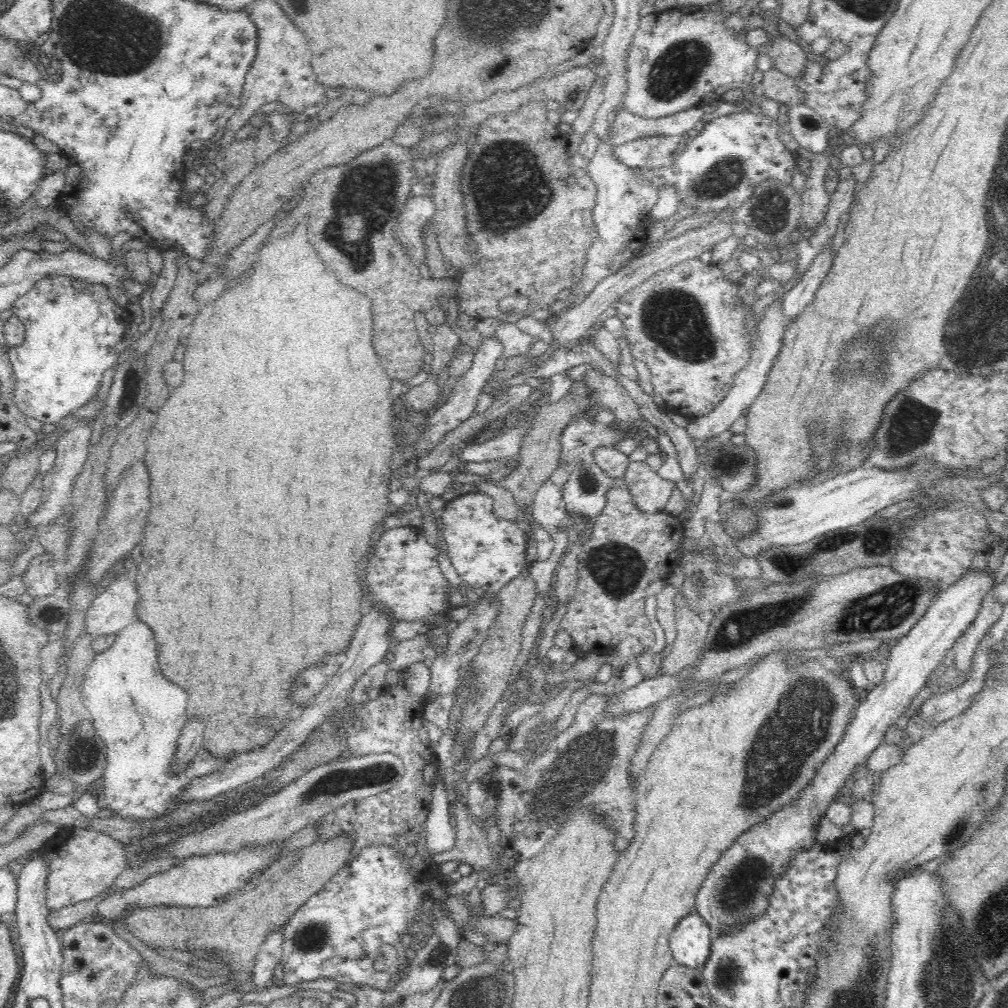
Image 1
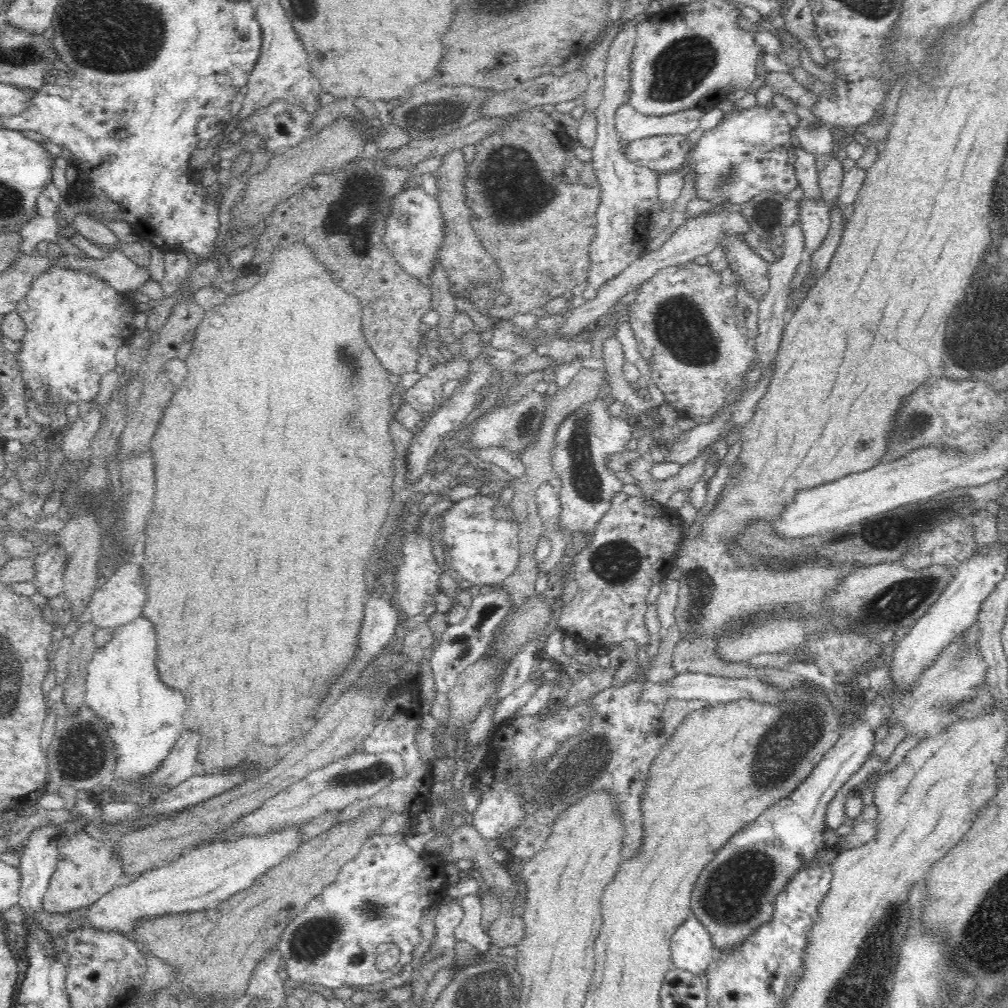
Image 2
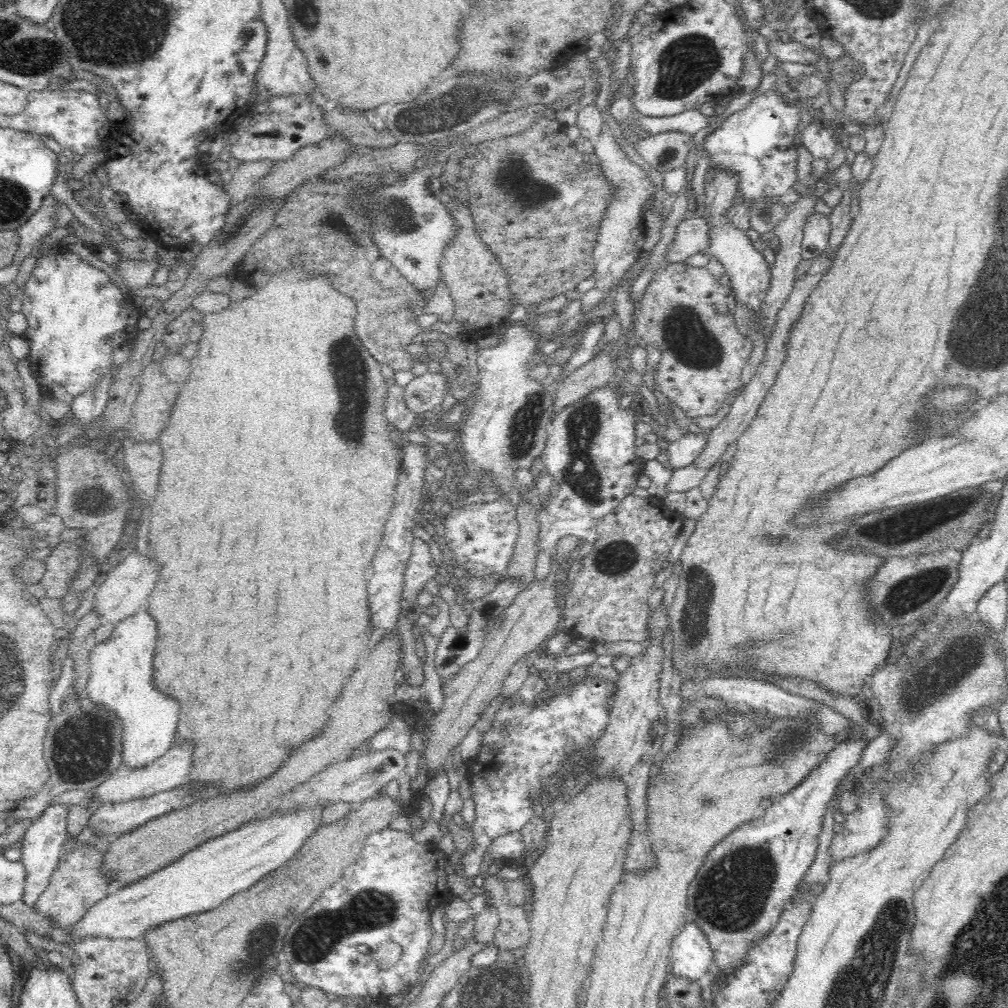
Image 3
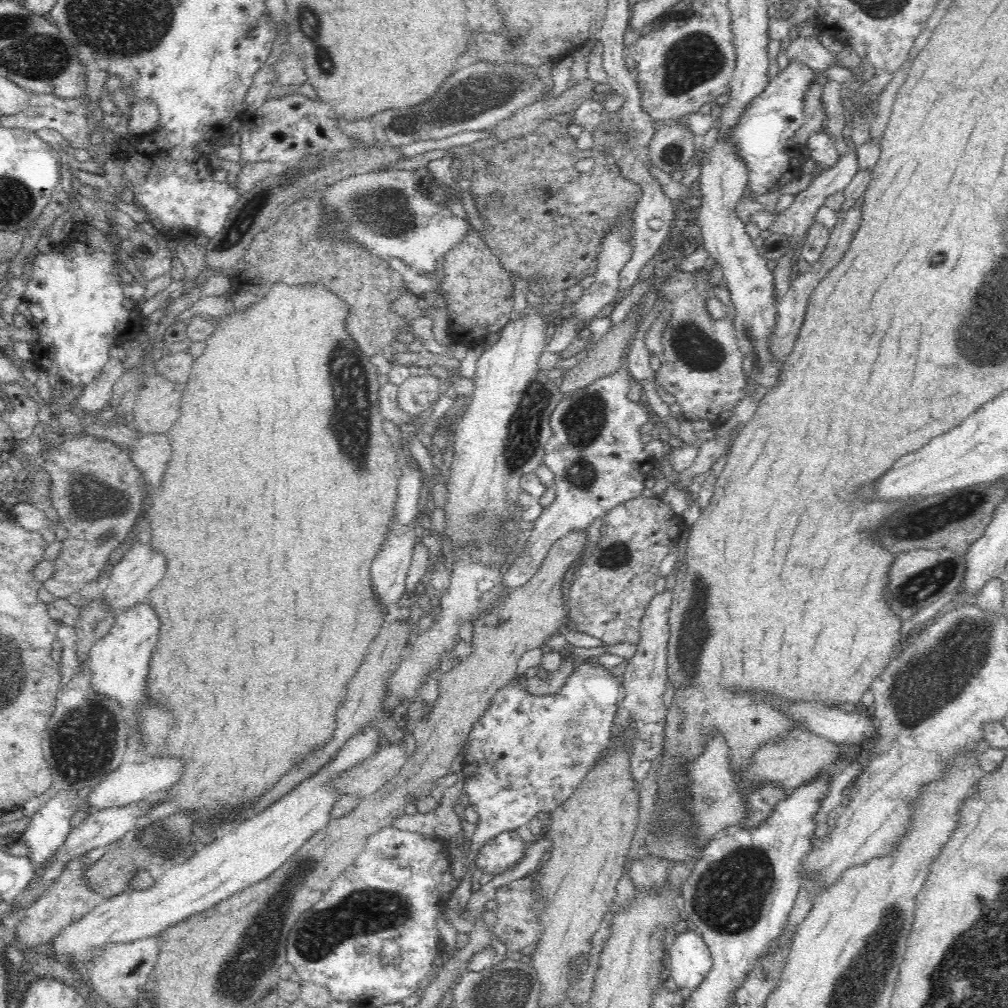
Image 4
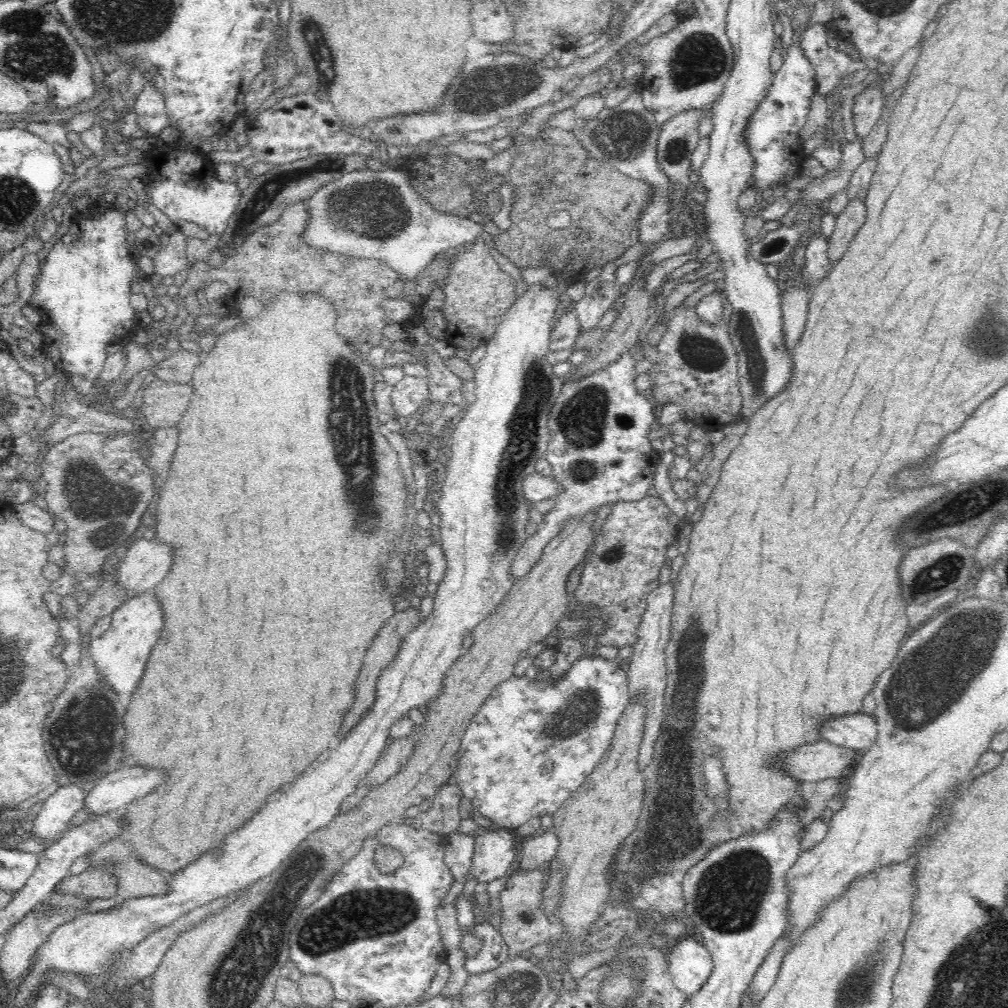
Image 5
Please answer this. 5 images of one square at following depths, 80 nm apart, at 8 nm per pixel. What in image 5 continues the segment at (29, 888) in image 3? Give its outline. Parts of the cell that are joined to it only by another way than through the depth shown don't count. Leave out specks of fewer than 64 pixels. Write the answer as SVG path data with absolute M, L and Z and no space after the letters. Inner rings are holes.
M75 784L62 786L46 798L37 817L33 820L31 835L40 838L46 848L56 844L71 827L70 821L80 810L85 810L87 793Z

